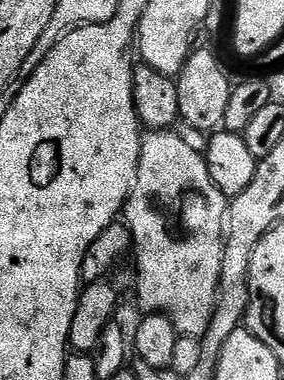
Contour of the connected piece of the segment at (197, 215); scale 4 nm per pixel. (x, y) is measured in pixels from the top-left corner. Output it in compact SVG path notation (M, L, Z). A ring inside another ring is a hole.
M168 129L143 135L137 181L123 208L122 218L131 230L135 267L139 270L140 312L164 315L173 321L180 336L201 337L209 327L219 292L223 228L227 222L229 199L217 189L213 177L209 177L204 152L186 143L177 132Z

